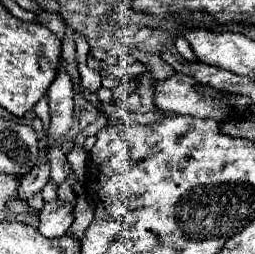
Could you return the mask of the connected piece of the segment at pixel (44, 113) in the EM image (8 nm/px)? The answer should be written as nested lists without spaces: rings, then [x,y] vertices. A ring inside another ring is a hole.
[[[45,96],[43,99],[41,99],[41,101],[37,101],[37,103],[35,103],[35,107],[33,107],[33,111],[35,111],[35,113],[37,113],[37,117],[43,121],[43,125],[45,125],[44,129],[48,129],[50,125],[48,97]]]

